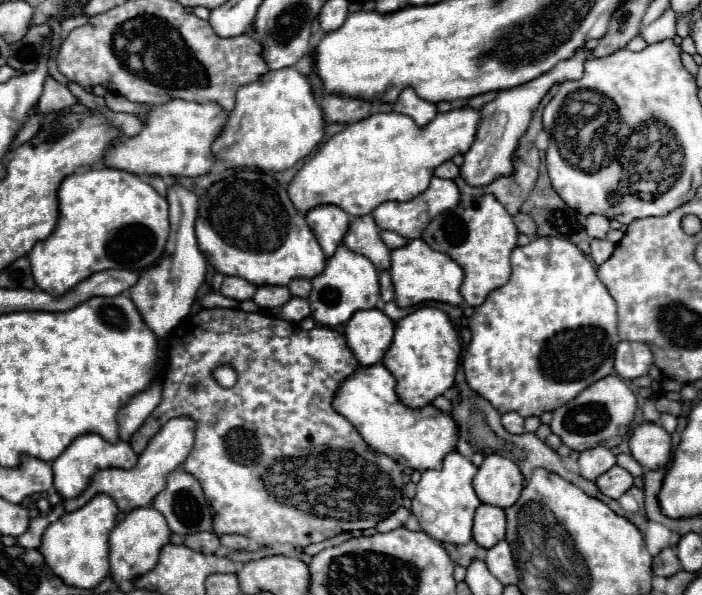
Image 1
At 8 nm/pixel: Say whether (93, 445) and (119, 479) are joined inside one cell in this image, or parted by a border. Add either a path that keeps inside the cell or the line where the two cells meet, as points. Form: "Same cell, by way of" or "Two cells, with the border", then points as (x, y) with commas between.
Two cells, with the border (64, 499), (76, 498), (79, 494), (82, 494), (89, 485), (91, 476), (99, 470), (107, 468), (130, 470), (137, 464), (138, 455)

